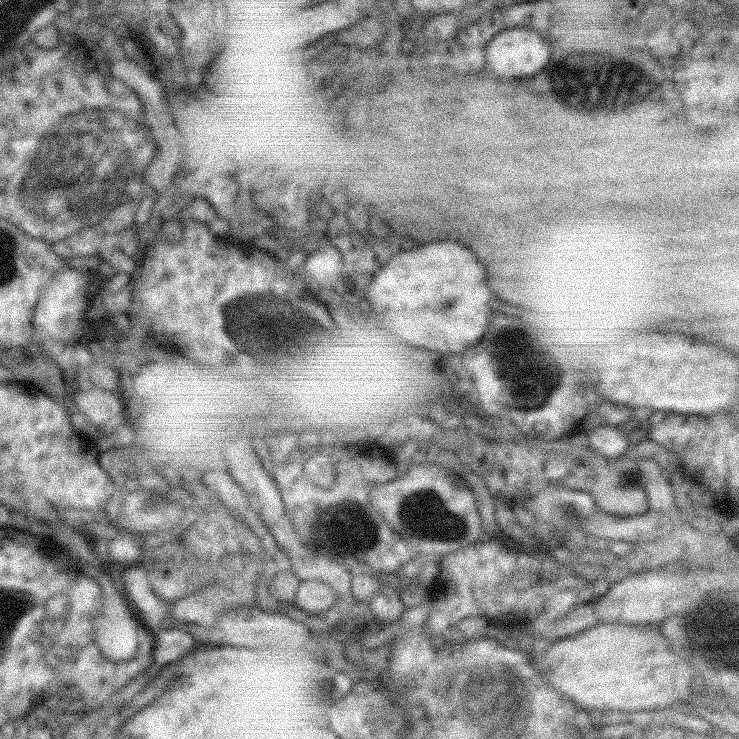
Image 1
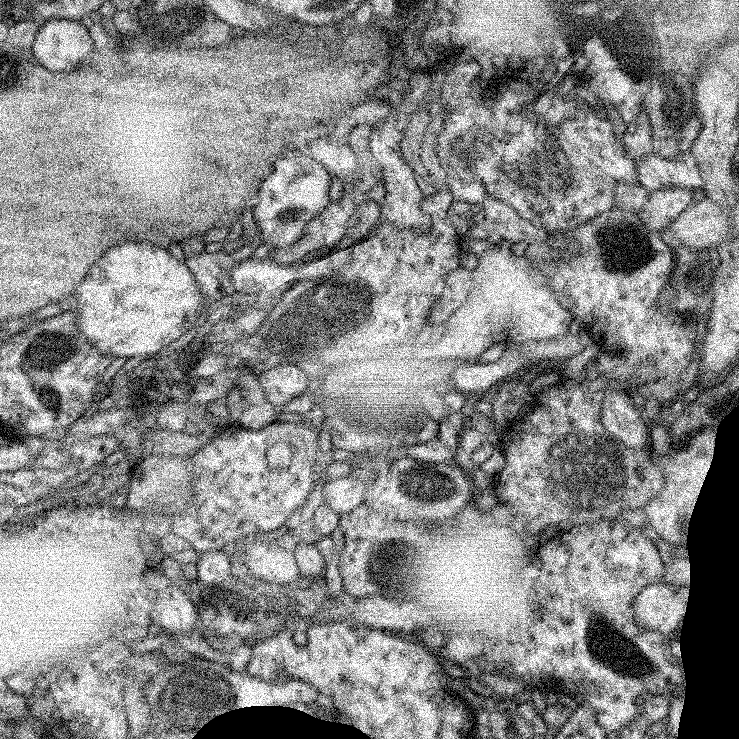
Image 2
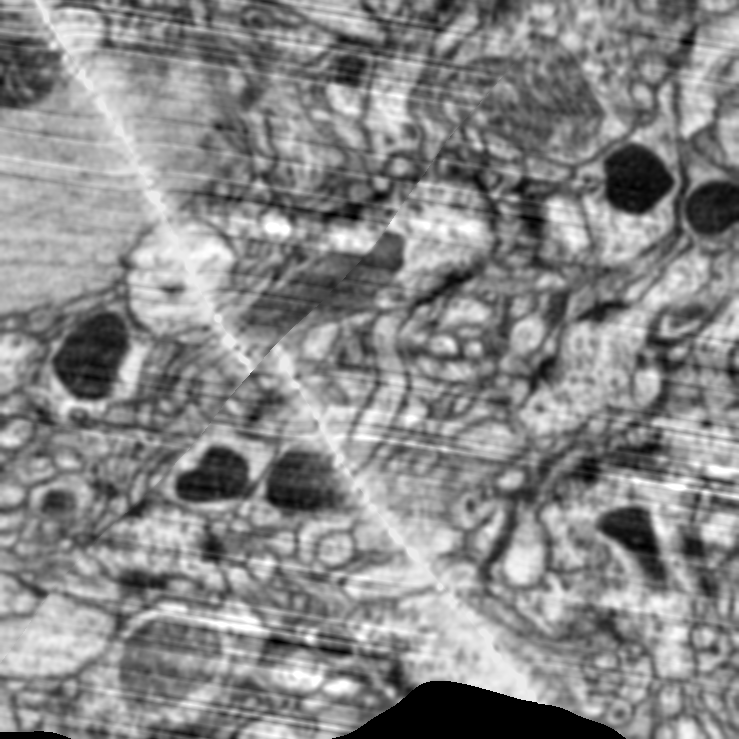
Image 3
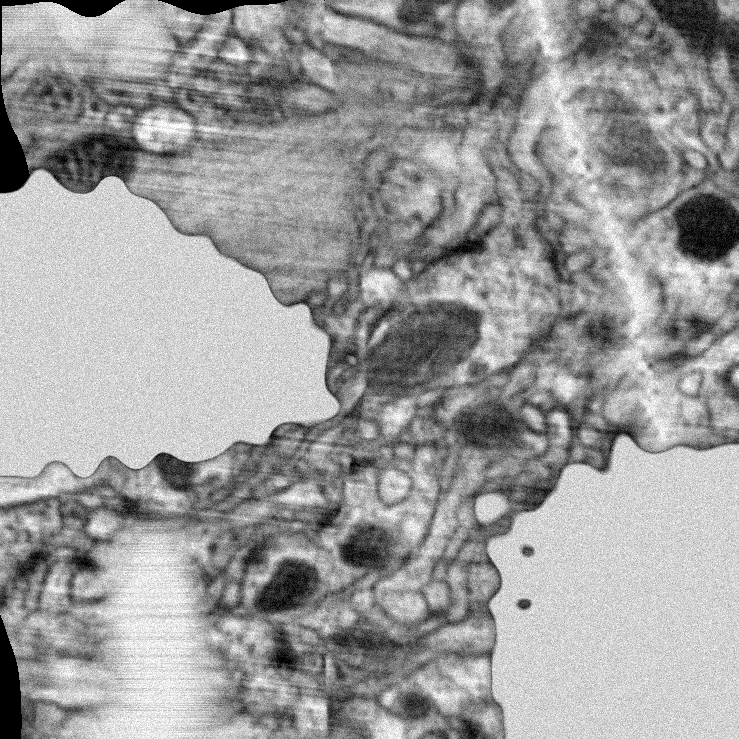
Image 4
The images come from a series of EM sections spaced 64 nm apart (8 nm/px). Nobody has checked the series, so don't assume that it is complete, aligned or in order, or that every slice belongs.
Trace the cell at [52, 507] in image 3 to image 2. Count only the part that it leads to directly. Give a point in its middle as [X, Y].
[2, 493]

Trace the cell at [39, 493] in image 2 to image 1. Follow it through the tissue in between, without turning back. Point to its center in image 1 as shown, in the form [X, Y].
[653, 525]

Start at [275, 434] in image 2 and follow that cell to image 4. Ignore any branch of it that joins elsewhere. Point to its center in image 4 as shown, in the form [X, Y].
[374, 537]

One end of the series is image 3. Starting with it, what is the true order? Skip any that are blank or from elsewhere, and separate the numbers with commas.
3, 1, 4, 2

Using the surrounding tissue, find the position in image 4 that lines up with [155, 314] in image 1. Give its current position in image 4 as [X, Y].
[547, 316]

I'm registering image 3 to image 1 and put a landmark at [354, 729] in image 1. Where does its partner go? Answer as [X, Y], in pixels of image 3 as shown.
[301, 682]

